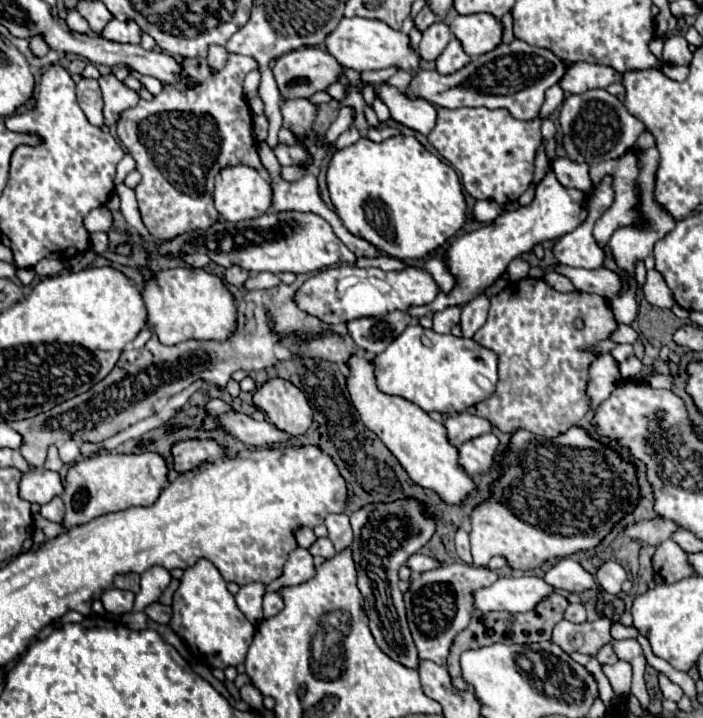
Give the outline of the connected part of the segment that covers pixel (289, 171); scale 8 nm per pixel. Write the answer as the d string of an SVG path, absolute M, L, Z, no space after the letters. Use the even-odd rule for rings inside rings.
M287 166L287 168L281 170L281 174L283 174L285 180L295 182L295 180L299 180L299 178L305 176L305 166Z

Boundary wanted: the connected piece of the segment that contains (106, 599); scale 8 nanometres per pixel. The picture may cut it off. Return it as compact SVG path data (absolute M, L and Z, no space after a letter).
M117 588L105 590L103 596L101 596L101 602L103 602L105 610L109 614L113 614L113 616L131 612L133 600L135 600L135 594L133 592L129 592L129 590L117 590Z

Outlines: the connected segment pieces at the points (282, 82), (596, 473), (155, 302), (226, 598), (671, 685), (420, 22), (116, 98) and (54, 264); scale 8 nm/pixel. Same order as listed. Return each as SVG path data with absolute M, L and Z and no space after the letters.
M299 48L299 50L287 52L281 58L277 58L273 66L273 76L283 100L311 98L315 92L327 90L331 84L339 82L339 76L343 74L345 74L343 66L327 50L321 50L321 48Z
M571 426L567 432L547 440L531 430L519 428L511 434L501 458L501 476L491 482L489 498L471 512L471 552L475 566L487 566L493 556L505 556L513 570L533 570L551 558L565 558L597 548L603 538L639 504L635 466L603 442L591 438L585 428Z
M173 268L173 270L163 270L157 274L155 280L147 280L143 286L143 300L149 312L149 326L155 328L155 334L159 336L159 342L173 346L185 340L217 340L225 342L233 332L237 330L237 306L233 302L233 294L225 286L225 282L215 276L205 272L203 268Z
M199 558L195 566L183 572L181 584L173 594L171 628L185 640L193 656L201 658L207 666L221 670L243 662L243 654L255 634L255 626L243 618L243 612L237 608L235 596L227 590L221 572L207 558Z
M659 672L659 692L661 692L663 698L673 700L673 702L679 702L681 696L683 696L681 686L677 686L675 682L671 682L671 680L669 680L665 674L661 674L661 672Z
M425 4L425 6L423 6L423 10L415 16L415 26L423 32L423 30L425 30L425 28L429 28L435 20L437 20L435 12L429 8L429 4Z
M105 74L99 78L99 86L103 90L103 100L105 100L105 124L113 130L121 112L127 108L133 108L139 102L139 94L131 88L127 88L123 82L115 78L115 74Z
M41 260L33 266L33 270L39 274L39 276L55 276L55 274L61 274L65 270L65 264L61 260Z

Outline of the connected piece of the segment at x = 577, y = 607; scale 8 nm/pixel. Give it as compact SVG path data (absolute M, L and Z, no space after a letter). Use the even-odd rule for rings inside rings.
M569 604L569 608L565 610L565 620L569 620L569 622L585 622L587 612L585 612L583 604Z

